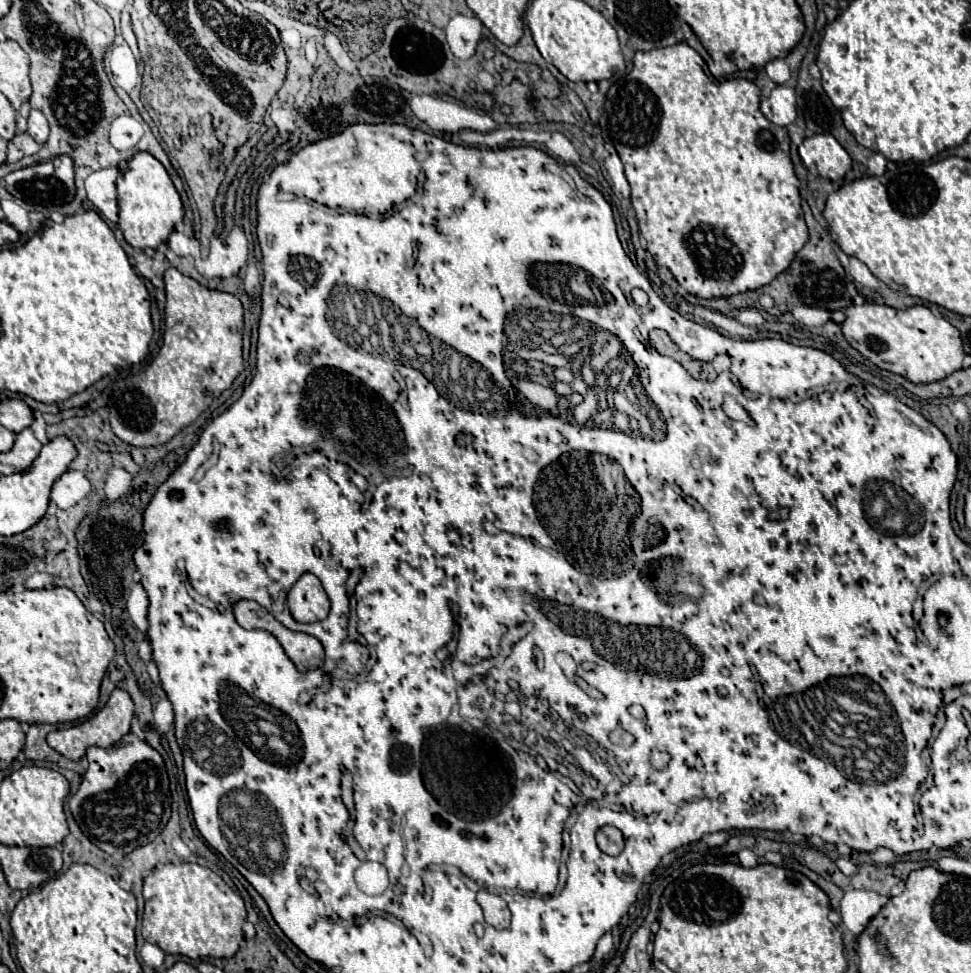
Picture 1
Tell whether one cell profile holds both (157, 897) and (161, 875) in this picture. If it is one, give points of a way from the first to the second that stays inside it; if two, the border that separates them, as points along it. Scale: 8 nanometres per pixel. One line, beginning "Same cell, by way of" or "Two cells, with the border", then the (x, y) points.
Same cell, by way of (157, 882)

